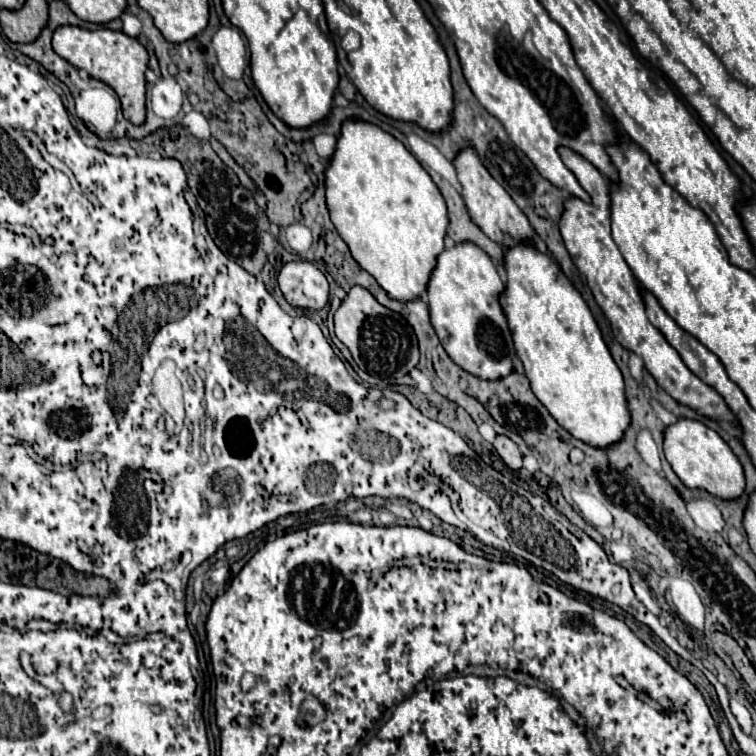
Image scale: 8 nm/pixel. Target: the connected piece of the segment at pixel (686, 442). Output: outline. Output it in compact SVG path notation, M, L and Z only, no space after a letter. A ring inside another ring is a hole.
M678 418L664 430L664 454L672 470L688 488L702 488L718 498L730 500L744 492L744 472L730 446L700 420Z

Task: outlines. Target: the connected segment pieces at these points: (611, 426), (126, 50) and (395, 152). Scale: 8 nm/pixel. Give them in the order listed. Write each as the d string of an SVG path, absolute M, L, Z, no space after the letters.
M530 240L504 250L504 270L506 284L504 292L500 294L500 304L512 332L516 354L524 364L524 374L530 380L536 398L546 406L554 420L578 440L600 448L620 440L622 432L630 424L624 380L582 294L574 288L566 274L562 274L560 266L548 254L540 252Z
M60 26L54 32L52 48L58 56L62 56L74 68L86 70L92 78L108 84L122 102L124 118L136 126L146 120L146 68L148 68L148 52L136 40L126 36L124 32L114 32L108 28L84 30L78 26Z
M344 120L336 150L324 172L326 180L326 204L330 220L342 240L348 244L352 258L370 272L378 284L396 300L414 300L422 296L428 286L430 272L436 266L438 254L444 250L444 236L448 228L446 202L432 178L420 166L420 162L406 150L406 146L380 126L364 120Z

